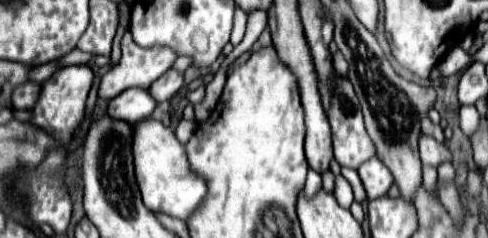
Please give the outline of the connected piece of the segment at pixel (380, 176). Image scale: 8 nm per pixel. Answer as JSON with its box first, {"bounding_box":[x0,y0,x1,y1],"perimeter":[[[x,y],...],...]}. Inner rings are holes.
{"bounding_box":[359,158,393,200],"perimeter":[[[371,158],[367,160],[361,168],[359,168],[359,176],[363,180],[363,186],[367,190],[369,200],[371,198],[381,198],[389,192],[391,184],[393,184],[393,176],[391,172],[387,172],[387,166],[379,160],[379,158]]]}

